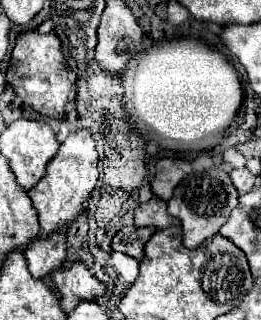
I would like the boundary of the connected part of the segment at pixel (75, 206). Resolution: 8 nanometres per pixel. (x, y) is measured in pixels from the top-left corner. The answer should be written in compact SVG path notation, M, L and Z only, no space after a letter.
M86 130L72 132L62 144L60 152L52 158L52 164L48 164L48 172L40 178L40 184L28 192L40 222L40 236L48 238L52 232L66 230L78 214L84 212L84 204L90 200L92 190L98 180L98 152L94 148L94 140Z

